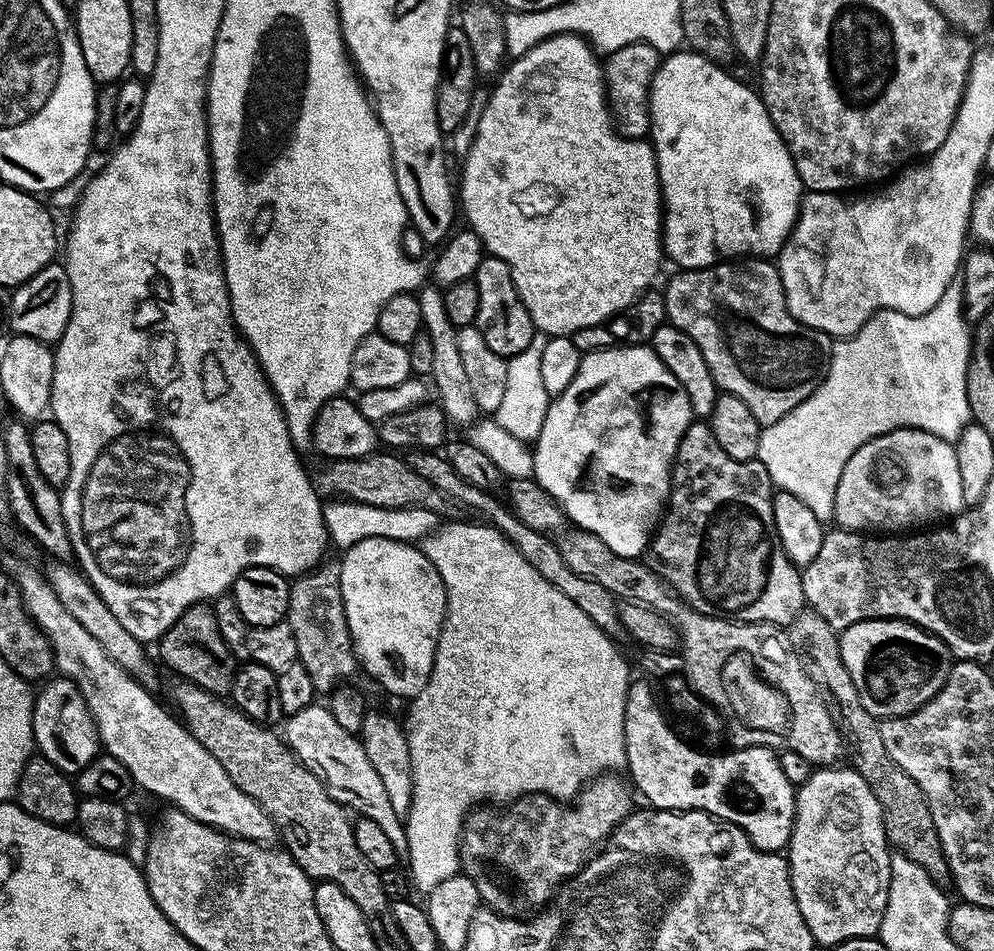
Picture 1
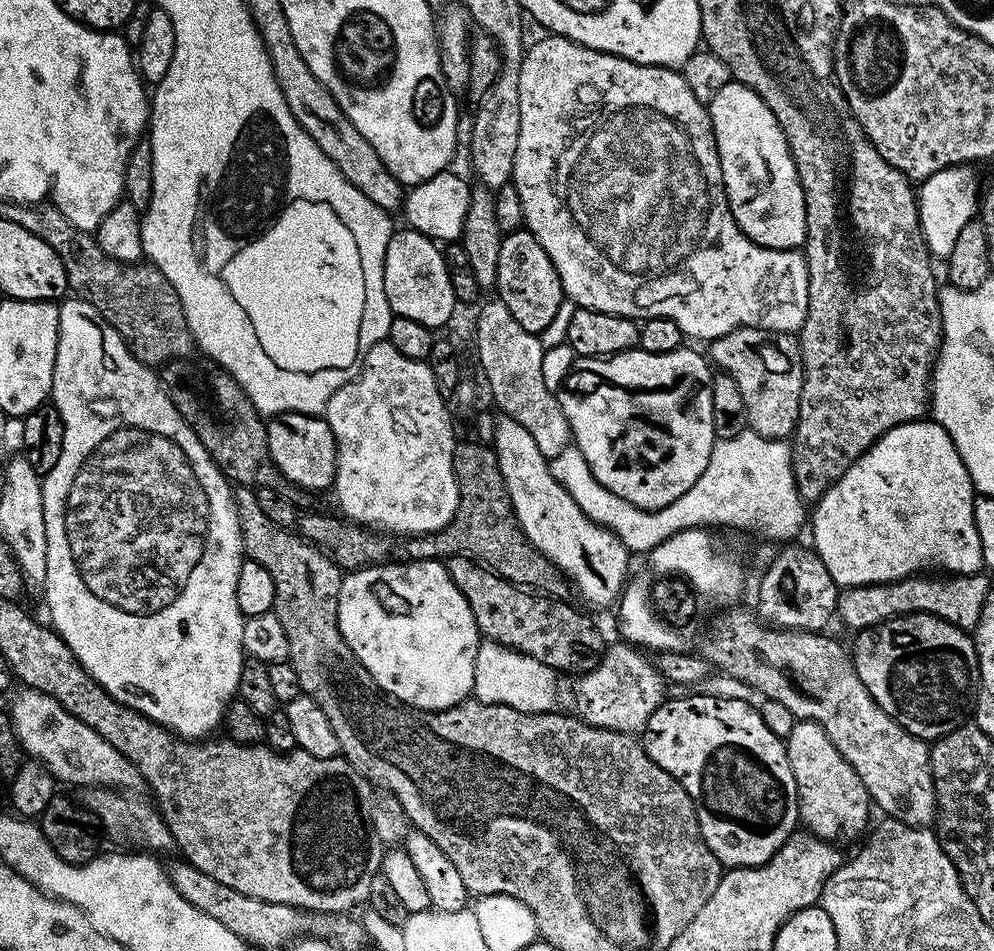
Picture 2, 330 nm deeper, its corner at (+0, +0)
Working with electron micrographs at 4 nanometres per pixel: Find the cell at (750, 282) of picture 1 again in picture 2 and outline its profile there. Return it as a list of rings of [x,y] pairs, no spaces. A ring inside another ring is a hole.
[[[729,330],[720,336],[705,336],[702,356],[713,373],[730,378],[738,386],[738,394],[742,394],[742,403],[746,405],[746,418],[753,429],[765,434],[788,434],[801,427],[808,365],[799,351],[791,352],[779,340],[781,337],[775,331],[757,332],[760,332],[757,336],[743,336],[740,330]]]

